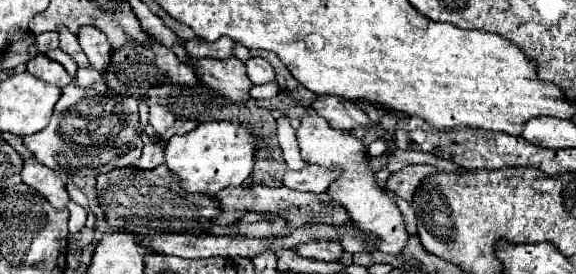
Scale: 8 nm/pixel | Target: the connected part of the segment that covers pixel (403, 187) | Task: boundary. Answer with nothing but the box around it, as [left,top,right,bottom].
[386,165,438,201]

